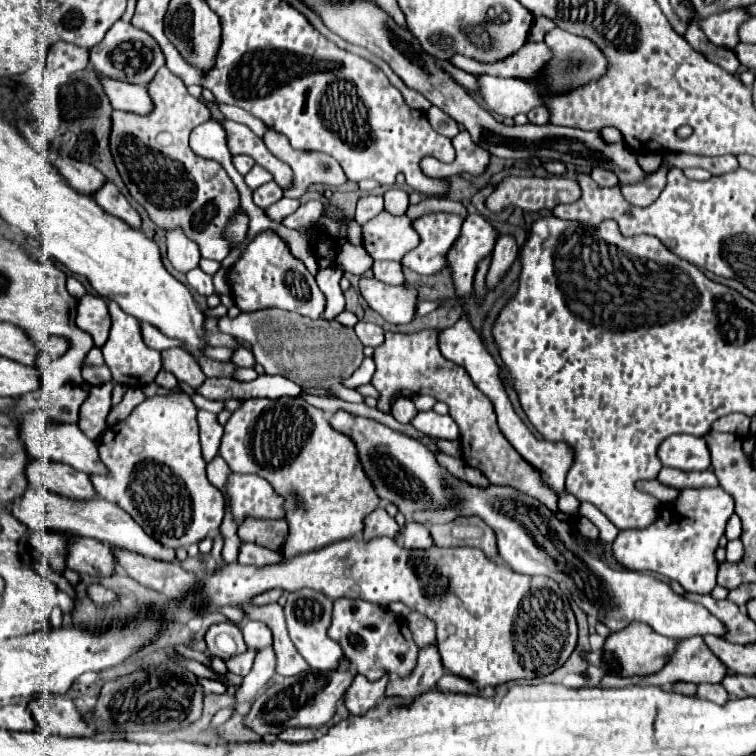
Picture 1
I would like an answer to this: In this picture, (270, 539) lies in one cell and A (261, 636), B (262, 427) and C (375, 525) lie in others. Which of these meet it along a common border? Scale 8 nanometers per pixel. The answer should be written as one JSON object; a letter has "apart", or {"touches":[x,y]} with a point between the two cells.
{"A":"apart","B":{"touches":[287,534]},"C":"apart"}

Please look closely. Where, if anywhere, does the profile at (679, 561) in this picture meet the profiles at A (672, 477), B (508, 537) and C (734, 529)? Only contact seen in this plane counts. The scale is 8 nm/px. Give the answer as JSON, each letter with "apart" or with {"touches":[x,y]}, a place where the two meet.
{"A":{"touches":[700,487]},"B":{"touches":[633,570]},"C":{"touches":[726,522]}}

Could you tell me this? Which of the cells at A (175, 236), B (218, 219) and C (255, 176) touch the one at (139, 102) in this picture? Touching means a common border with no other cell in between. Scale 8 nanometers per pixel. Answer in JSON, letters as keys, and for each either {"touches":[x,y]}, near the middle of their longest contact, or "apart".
{"A":"apart","B":{"touches":[138,113]},"C":"apart"}

